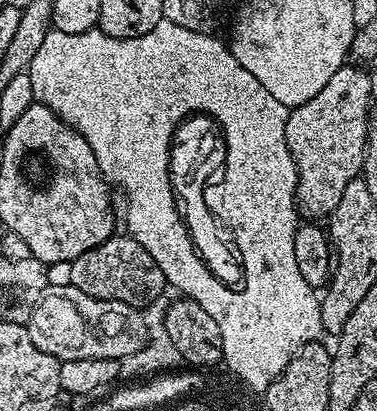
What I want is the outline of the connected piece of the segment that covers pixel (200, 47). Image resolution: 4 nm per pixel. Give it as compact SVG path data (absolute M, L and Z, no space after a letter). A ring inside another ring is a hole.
M166 19L160 20L158 26L154 26L154 30L150 30L150 34L142 34L138 38L126 38L125 40L110 38L99 30L93 30L86 34L62 34L51 30L48 31L46 38L43 39L42 46L38 49L38 54L34 56L33 61L27 66L27 72L33 87L35 103L45 104L50 110L54 110L54 114L62 117L74 130L78 130L78 134L82 134L82 138L86 138L86 142L90 142L90 150L94 150L94 158L96 159L96 165L100 168L100 175L113 185L121 184L124 187L124 196L128 199L127 235L134 237L147 250L150 258L154 258L154 262L158 262L158 270L162 270L165 281L171 287L173 284L180 291L177 293L181 297L198 302L198 306L202 306L202 310L206 310L206 314L210 314L210 318L214 318L214 322L218 322L218 330L222 330L223 363L228 364L229 370L241 380L239 383L245 389L267 390L272 385L274 377L281 372L281 369L286 367L304 346L315 341L322 332L320 326L320 296L317 289L311 288L306 282L306 278L302 278L302 274L298 270L298 262L294 258L294 234L298 227L298 219L296 220L296 216L298 217L298 205L296 202L298 174L296 173L296 159L290 154L290 146L286 146L286 122L288 121L290 110L286 106L282 106L282 102L278 102L278 98L274 98L274 94L270 94L270 90L266 90L266 86L262 86L262 82L258 82L258 78L254 78L254 74L250 74L250 70L246 70L246 66L242 66L242 62L238 62L238 58L234 58L231 47L225 41L223 44L218 37L207 36L206 33L207 31L204 30L198 32L186 30L186 26L178 26ZM202 110L216 112L216 116L226 124L226 130L230 134L230 142L226 142L226 172L222 176L218 176L214 180L214 184L204 192L204 202L206 202L206 210L214 214L216 223L223 225L227 229L232 242L236 244L240 251L241 262L244 264L244 277L243 283L235 287L220 281L207 268L206 262L196 251L195 243L191 238L189 220L186 220L186 214L182 210L182 202L170 198L168 180L166 180L168 138L170 138L170 132L172 132L176 120L180 116L190 114L190 112L198 114Z

